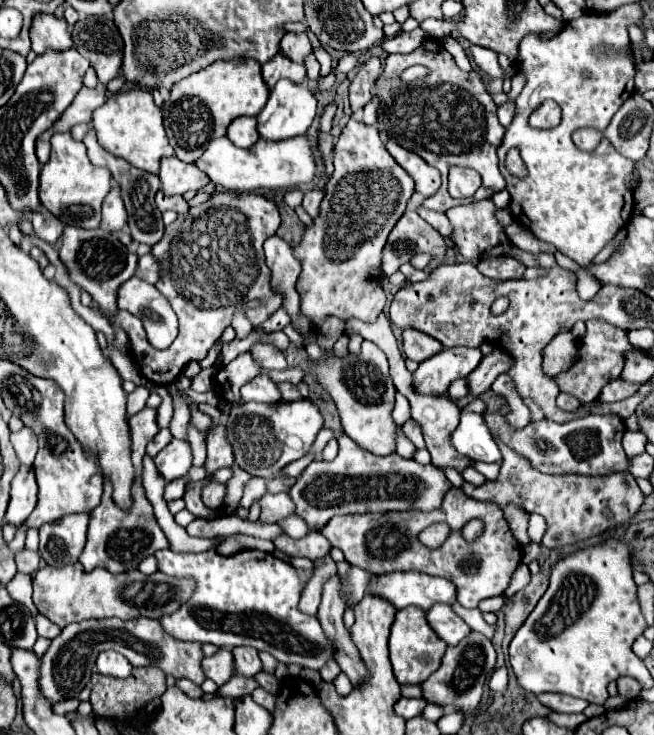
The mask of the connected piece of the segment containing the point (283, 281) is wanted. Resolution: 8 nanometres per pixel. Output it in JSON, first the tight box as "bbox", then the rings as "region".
{"bbox":[265,235,301,321],"region":[[[277,235],[265,241],[265,257],[273,273],[273,287],[275,291],[283,293],[283,307],[291,315],[291,321],[295,321],[299,313],[299,293],[295,289],[295,283],[301,273],[301,261],[295,257],[293,251],[293,245]]]}

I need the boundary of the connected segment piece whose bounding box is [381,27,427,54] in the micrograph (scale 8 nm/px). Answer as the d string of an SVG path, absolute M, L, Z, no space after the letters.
M417 27L415 31L411 31L411 33L397 33L395 37L391 37L391 39L385 39L383 43L381 43L381 47L387 51L388 54L392 53L411 53L411 51L415 51L423 41L425 41L425 33Z

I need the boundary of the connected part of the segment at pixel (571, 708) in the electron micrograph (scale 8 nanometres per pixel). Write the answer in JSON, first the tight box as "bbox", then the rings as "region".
{"bbox":[537,693,589,713],"region":[[[539,693],[537,697],[543,705],[547,705],[549,709],[553,709],[557,713],[581,713],[589,705],[583,699],[575,699],[571,695],[563,695],[563,693]]]}

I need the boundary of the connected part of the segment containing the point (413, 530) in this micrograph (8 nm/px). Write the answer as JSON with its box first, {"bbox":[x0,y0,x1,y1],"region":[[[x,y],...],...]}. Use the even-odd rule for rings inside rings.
{"bbox":[321,487,521,607],"region":[[[453,487],[445,493],[441,509],[433,509],[433,511],[419,511],[419,509],[411,509],[411,511],[393,511],[393,515],[383,515],[383,525],[375,525],[375,517],[371,515],[343,515],[343,517],[333,517],[323,529],[321,533],[329,539],[329,543],[333,547],[339,547],[345,555],[345,559],[351,565],[357,565],[373,575],[387,575],[387,573],[395,573],[395,571],[421,571],[427,575],[439,575],[449,579],[455,587],[457,587],[457,601],[463,607],[477,607],[479,601],[489,599],[489,597],[497,597],[503,595],[505,589],[511,583],[511,577],[517,569],[517,565],[521,563],[521,545],[517,543],[517,539],[513,537],[503,509],[499,505],[495,505],[495,501],[477,501],[467,497],[461,489]],[[471,519],[481,519],[483,521],[483,533],[471,541],[467,545],[467,541],[461,535],[461,529],[467,521]],[[435,523],[447,523],[451,533],[447,535],[445,543],[437,549],[429,549],[419,541],[419,533]]]}

